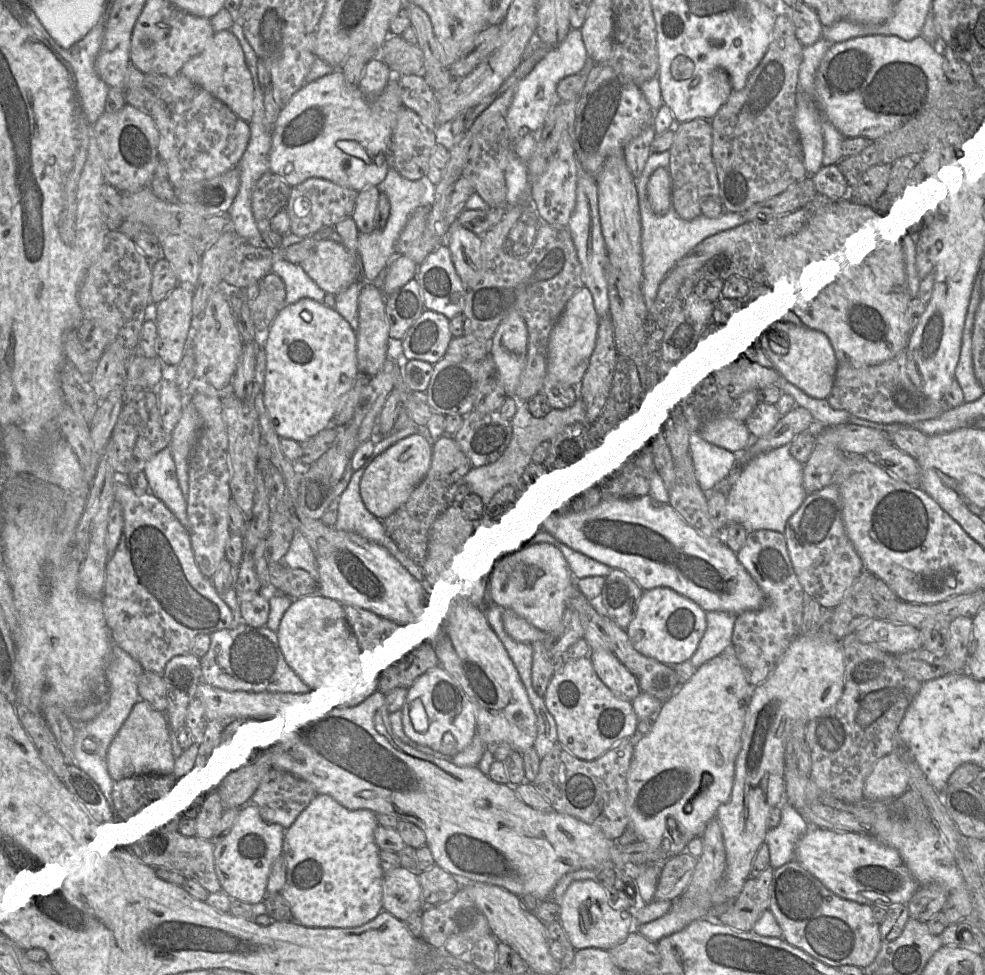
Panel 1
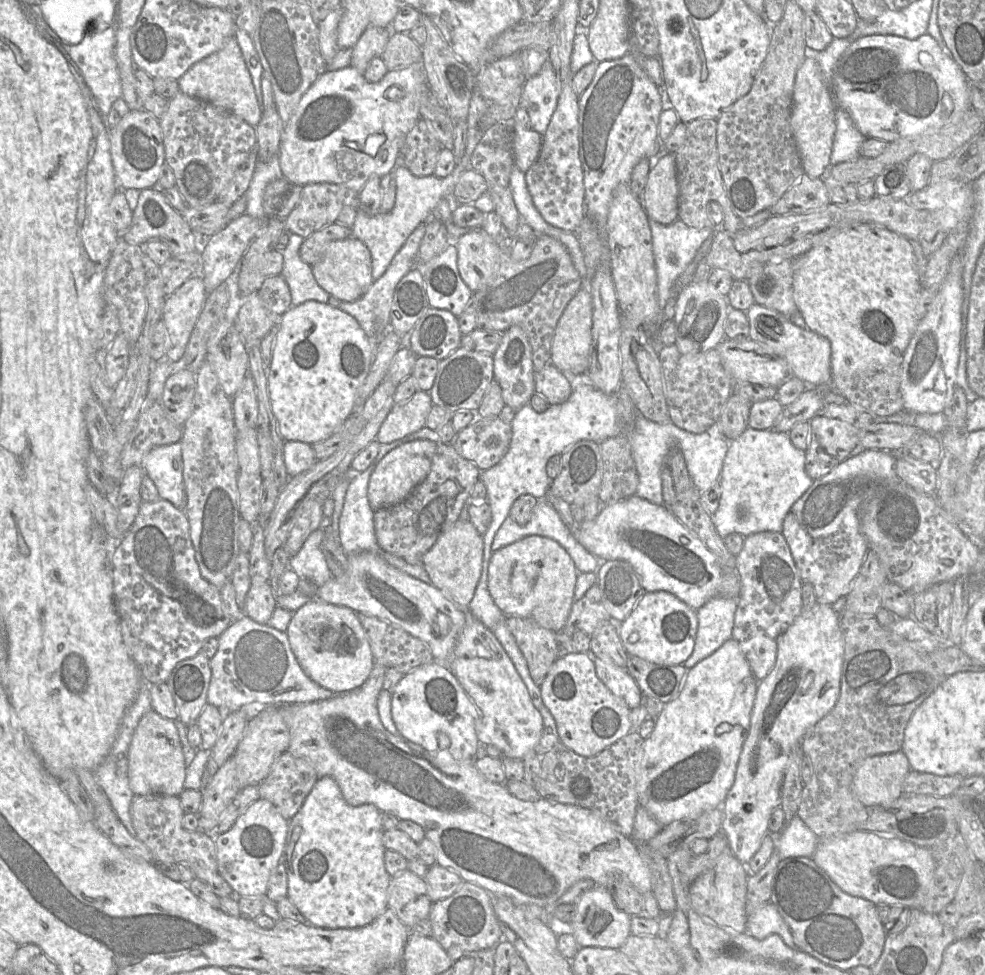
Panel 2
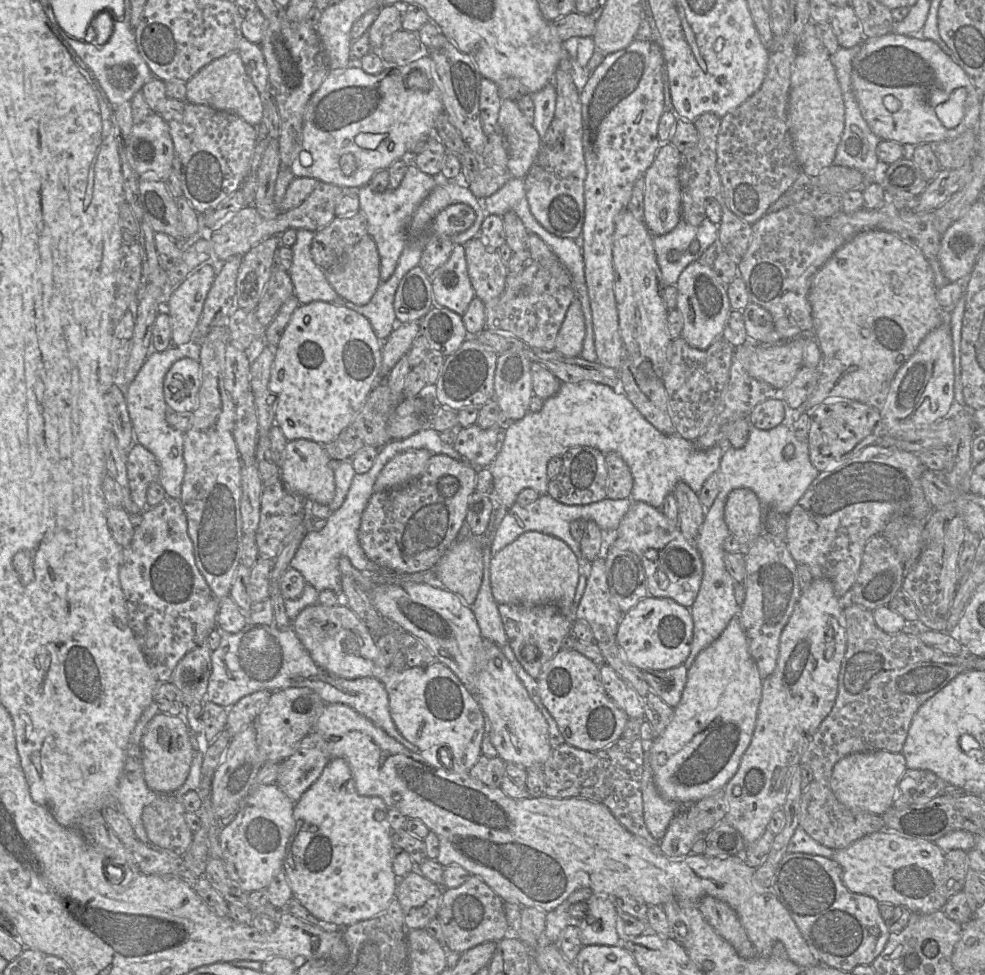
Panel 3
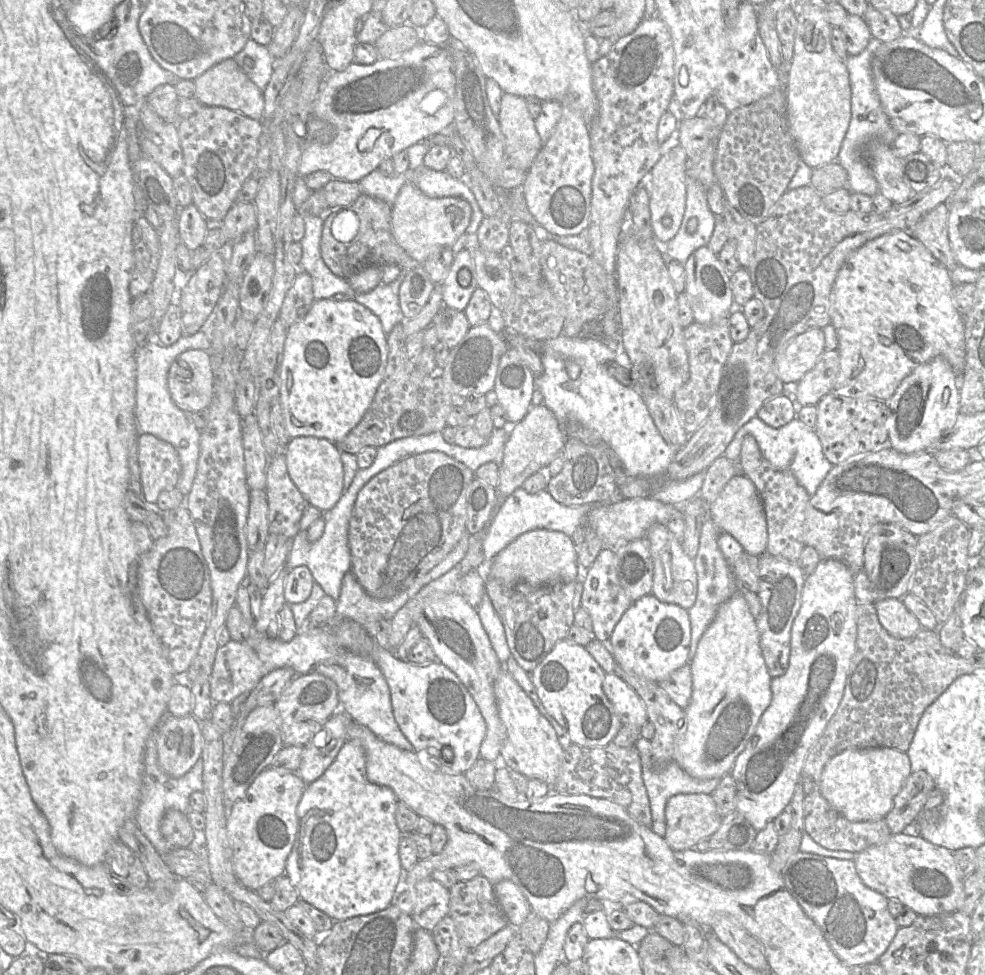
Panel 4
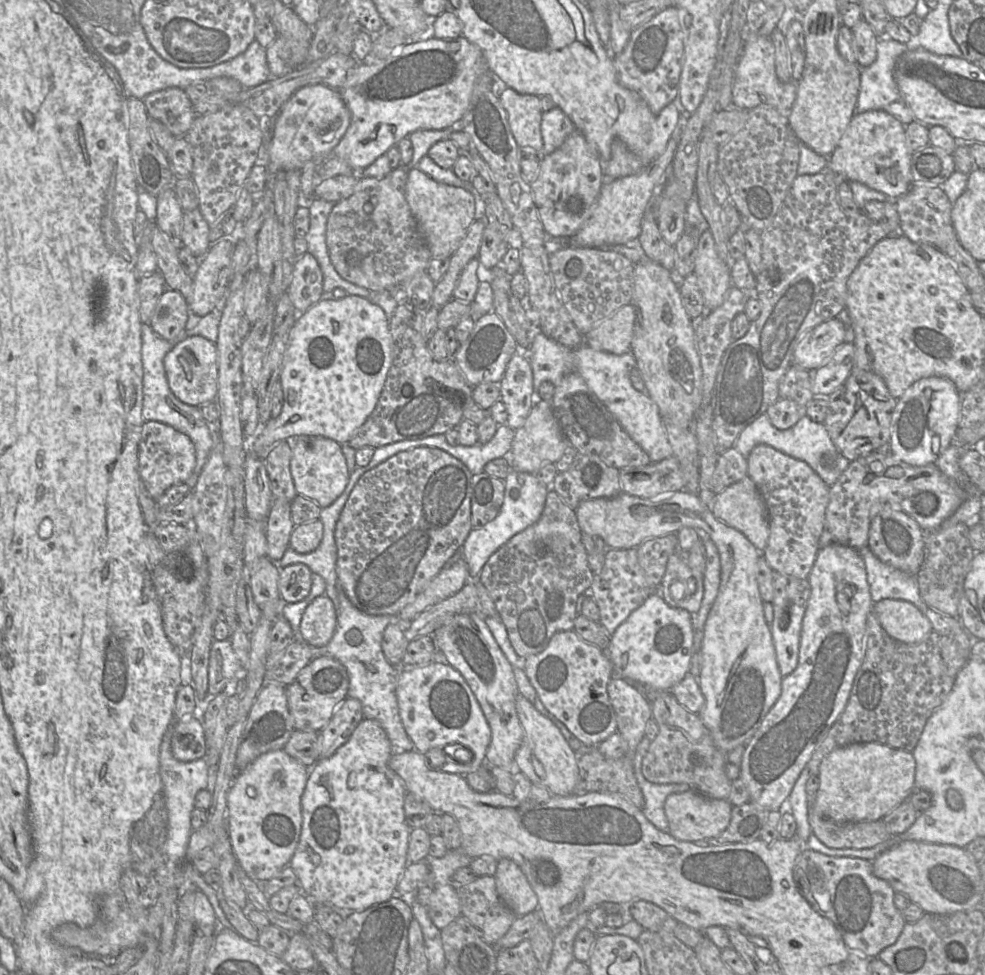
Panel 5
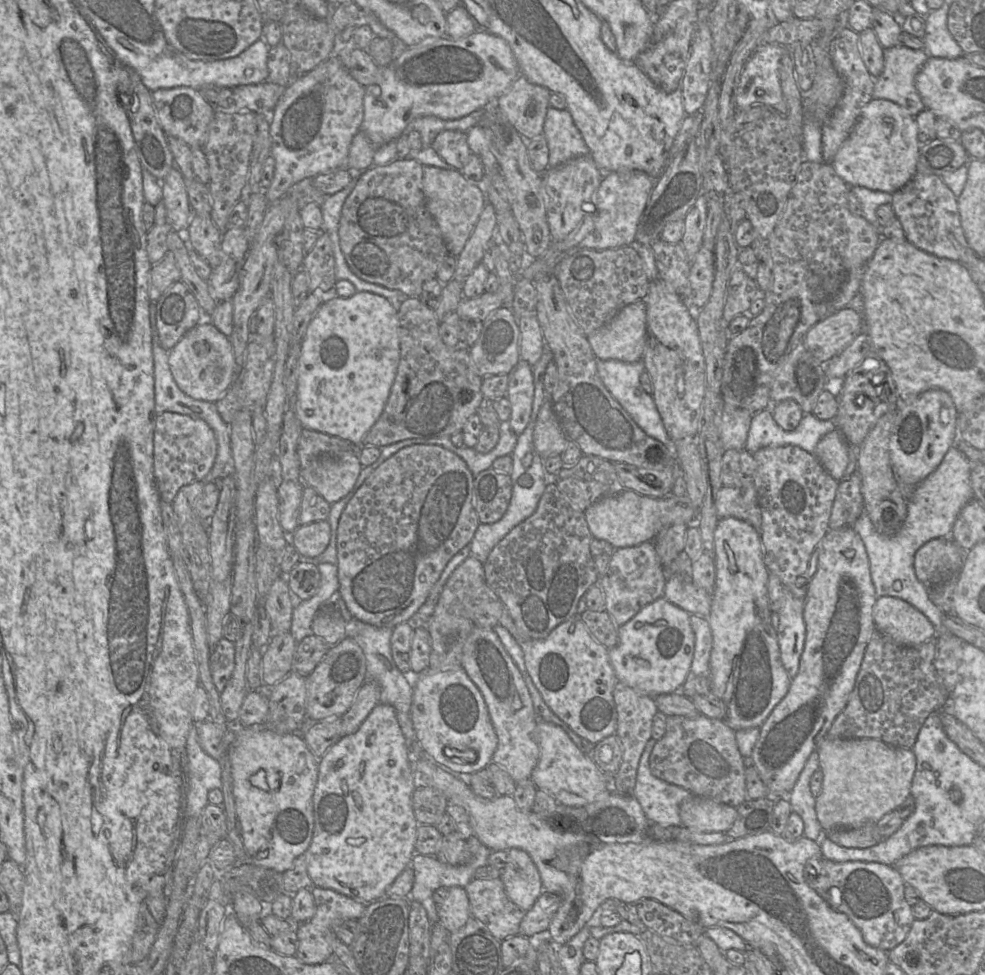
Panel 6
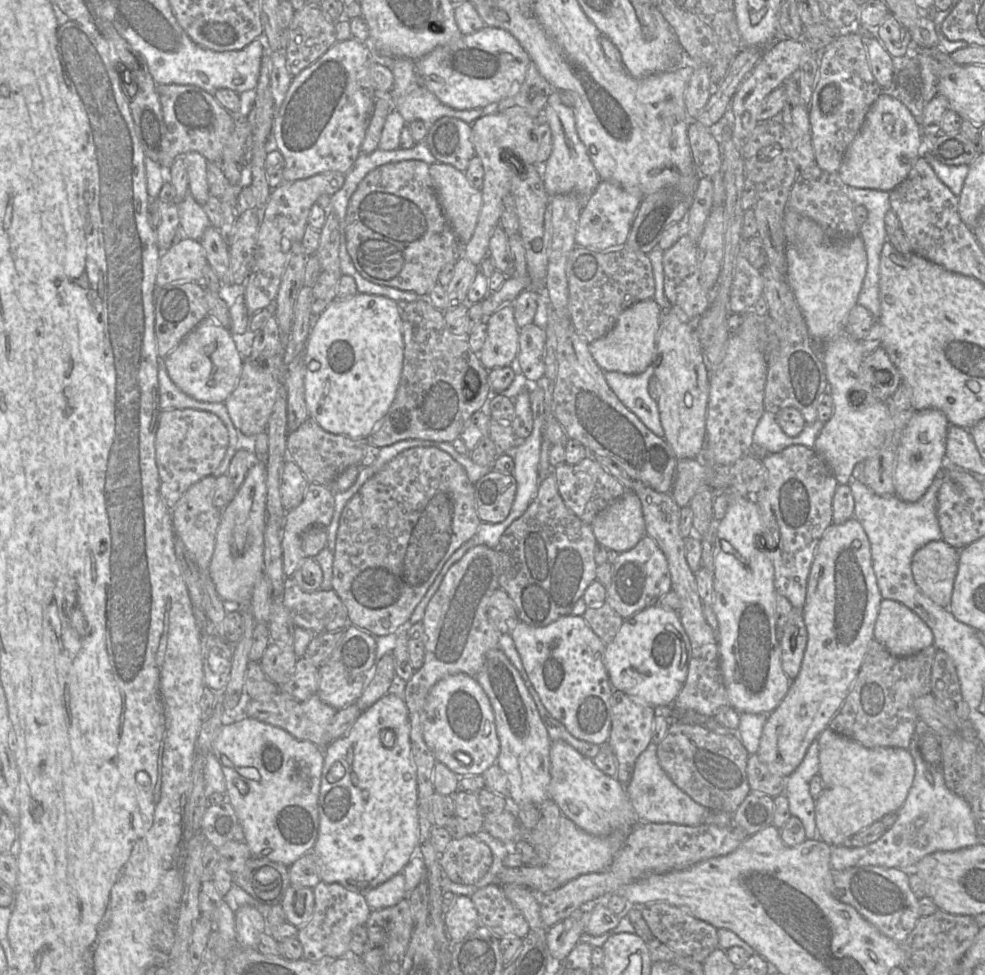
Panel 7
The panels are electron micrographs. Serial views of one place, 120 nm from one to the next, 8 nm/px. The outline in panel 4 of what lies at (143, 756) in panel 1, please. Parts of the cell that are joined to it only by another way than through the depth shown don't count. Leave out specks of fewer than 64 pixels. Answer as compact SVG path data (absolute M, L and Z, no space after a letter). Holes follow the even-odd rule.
M166 712L157 726L156 740L159 764L172 778L185 775L201 758L200 721L192 714L173 717Z

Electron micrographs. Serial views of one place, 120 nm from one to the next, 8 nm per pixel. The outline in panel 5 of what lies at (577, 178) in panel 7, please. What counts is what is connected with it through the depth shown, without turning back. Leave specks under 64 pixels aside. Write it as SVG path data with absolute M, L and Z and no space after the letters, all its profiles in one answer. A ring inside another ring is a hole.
M558 106L543 112L540 124L542 155L551 154L559 148L575 129L572 121Z

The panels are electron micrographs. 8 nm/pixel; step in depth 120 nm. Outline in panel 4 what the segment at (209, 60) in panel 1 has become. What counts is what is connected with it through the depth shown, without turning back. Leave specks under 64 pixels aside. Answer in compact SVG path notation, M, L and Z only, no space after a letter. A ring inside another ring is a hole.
M233 58L225 59L196 76L195 98L204 106L224 107L251 119L261 120L264 110L262 92L236 64Z

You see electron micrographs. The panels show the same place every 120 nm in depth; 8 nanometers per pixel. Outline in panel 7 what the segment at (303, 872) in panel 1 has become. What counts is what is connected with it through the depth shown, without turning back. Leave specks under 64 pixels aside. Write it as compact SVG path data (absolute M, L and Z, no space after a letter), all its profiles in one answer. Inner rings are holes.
M388 692L361 712L353 726L324 749L318 799L319 828L312 853L321 881L341 884L347 890L366 894L398 873L417 854L419 819L417 811L417 774L411 757L410 722L403 698ZM383 729L394 732L395 743L387 748L381 742Z

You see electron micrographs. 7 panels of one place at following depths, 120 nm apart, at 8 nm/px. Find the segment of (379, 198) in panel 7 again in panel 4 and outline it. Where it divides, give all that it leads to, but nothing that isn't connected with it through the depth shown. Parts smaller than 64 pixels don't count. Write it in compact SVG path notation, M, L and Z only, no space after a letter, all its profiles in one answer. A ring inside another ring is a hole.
M361 193L346 207L328 210L323 216L320 253L325 265L337 277L348 279L353 273L371 264L395 264L410 270L419 264L396 242L391 231L392 205Z

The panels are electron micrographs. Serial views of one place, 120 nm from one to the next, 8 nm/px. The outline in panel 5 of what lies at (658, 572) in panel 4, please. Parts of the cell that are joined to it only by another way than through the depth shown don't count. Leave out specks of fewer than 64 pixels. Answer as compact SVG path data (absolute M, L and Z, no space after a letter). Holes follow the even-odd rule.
M677 550L668 558L662 581L653 593L660 595L668 606L695 614L704 594L703 577L693 575Z

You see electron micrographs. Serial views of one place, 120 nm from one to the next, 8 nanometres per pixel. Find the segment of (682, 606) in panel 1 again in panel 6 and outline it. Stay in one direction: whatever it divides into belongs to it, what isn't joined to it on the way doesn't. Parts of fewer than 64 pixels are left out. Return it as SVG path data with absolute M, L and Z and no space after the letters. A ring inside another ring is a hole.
M661 597L619 626L617 644L608 654L618 681L652 697L679 692L694 651L695 638L689 618L688 612Z

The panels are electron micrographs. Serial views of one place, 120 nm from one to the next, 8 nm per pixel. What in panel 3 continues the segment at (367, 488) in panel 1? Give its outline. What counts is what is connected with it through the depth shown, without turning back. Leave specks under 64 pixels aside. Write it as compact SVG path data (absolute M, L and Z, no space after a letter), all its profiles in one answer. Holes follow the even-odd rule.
M409 449L393 457L378 474L374 492L403 486L422 475L432 453Z

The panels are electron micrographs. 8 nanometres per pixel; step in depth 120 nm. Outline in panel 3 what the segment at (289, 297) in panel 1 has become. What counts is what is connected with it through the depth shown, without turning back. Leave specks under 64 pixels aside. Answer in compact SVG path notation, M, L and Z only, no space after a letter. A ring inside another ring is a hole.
M297 230L296 242L291 246L292 265L288 271L300 304L313 301L333 303L339 296L326 278L323 269L315 264L311 256L311 243L314 233L309 230Z

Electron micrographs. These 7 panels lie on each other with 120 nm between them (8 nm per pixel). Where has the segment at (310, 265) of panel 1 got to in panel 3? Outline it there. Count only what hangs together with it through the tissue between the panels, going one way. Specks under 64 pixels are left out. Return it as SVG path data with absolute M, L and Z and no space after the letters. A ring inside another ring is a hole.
M364 236L325 273L340 297L357 305L369 303L380 284L380 257L374 240Z

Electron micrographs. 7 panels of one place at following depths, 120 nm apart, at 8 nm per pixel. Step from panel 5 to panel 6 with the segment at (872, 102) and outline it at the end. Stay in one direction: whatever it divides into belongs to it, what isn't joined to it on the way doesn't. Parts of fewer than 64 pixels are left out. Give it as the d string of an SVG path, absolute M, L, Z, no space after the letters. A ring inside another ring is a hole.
M902 44L885 48L883 55L883 72L875 79L872 98L892 101L906 109L911 116L916 117L925 109L925 106L916 89L915 77L929 56L925 53L924 49L912 49Z

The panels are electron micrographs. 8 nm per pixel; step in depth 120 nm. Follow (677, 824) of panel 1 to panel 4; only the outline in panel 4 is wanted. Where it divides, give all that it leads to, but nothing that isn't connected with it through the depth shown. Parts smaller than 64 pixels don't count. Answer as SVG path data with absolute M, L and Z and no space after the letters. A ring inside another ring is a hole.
M740 589L718 608L690 668L692 696L673 761L693 778L721 779L730 773L772 699L772 677L761 652L756 619Z

